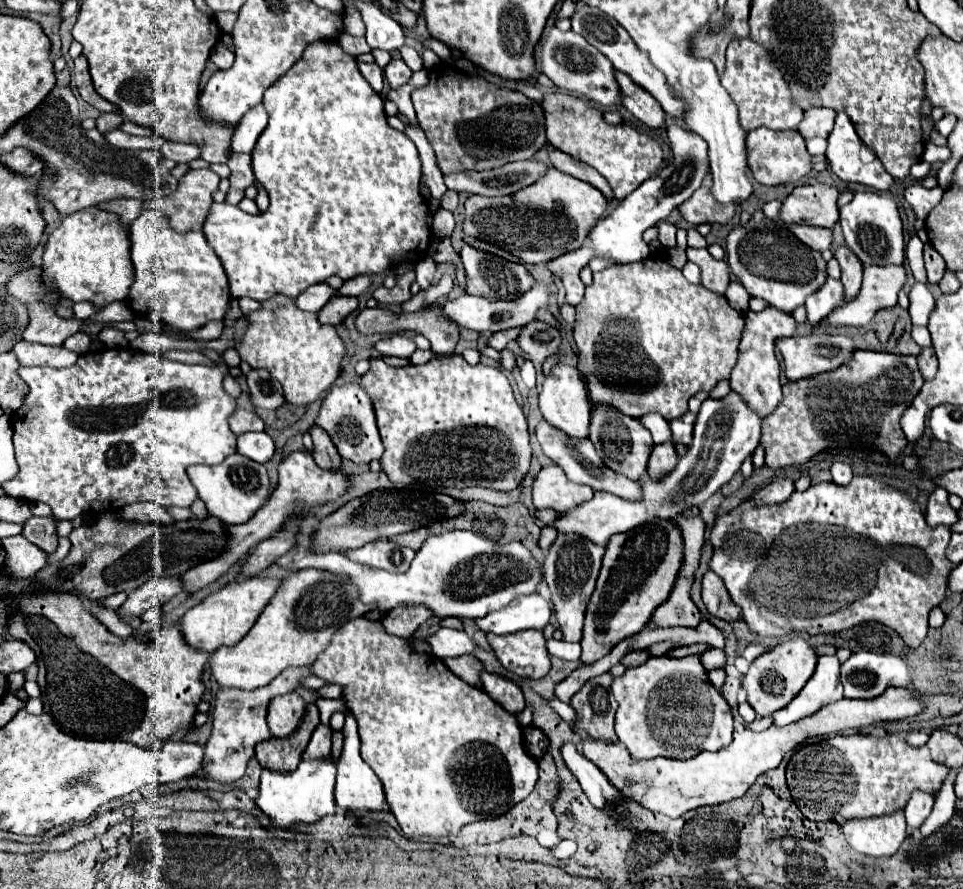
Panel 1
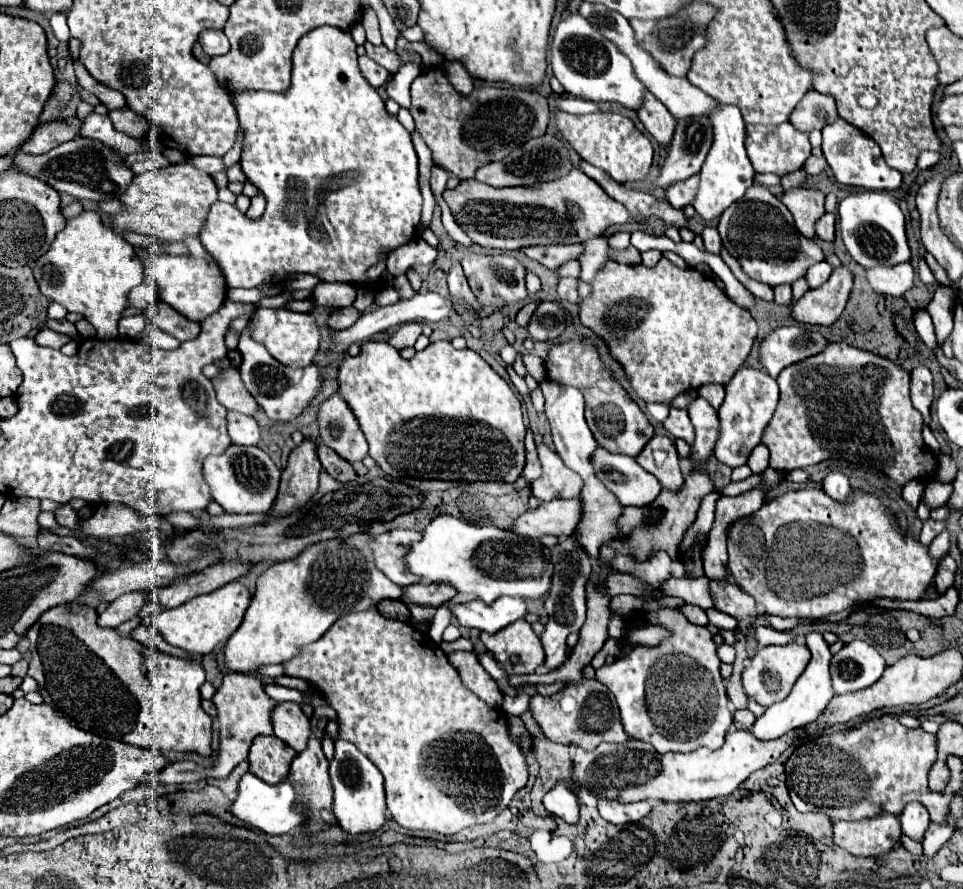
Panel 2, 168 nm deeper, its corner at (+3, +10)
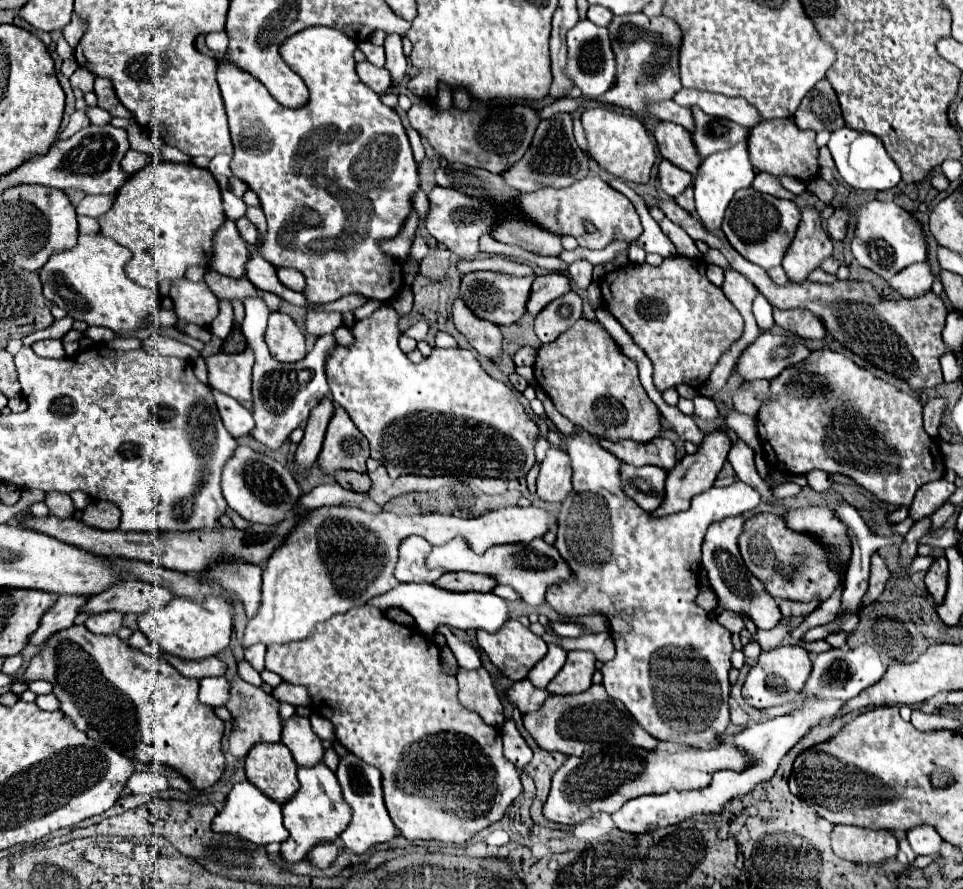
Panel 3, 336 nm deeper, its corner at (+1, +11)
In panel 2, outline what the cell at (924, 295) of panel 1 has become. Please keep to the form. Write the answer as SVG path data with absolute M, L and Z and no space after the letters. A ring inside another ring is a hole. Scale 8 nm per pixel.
M919 307L917 311L915 311L915 329L917 329L917 333L919 333L919 337L921 337L921 341L929 347L929 349L937 349L939 347L939 343L937 343L937 337L935 337L935 329L933 329L933 321L931 321L931 317L929 317L929 313L923 309L923 307Z

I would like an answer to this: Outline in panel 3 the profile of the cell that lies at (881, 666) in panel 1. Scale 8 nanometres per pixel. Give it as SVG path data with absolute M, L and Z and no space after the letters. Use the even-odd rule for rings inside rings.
M861 644L857 648L837 648L829 650L823 654L817 654L813 660L813 672L805 684L805 694L807 696L817 696L817 698L837 698L847 702L849 698L857 696L865 688L877 684L881 676L885 674L885 666L879 660L879 654L873 646Z

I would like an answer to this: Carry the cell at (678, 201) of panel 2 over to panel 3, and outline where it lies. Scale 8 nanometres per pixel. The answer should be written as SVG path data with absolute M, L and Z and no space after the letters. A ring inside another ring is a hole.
M661 160L661 164L659 164L659 180L661 180L663 192L669 194L671 198L677 198L685 188L689 188L693 184L693 176L689 172L677 168L669 160Z

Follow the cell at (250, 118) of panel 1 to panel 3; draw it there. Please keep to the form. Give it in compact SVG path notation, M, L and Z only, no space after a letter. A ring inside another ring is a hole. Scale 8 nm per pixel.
M219 154L217 158L211 160L209 170L211 170L213 174L223 174L223 176L229 178L229 176L233 174L233 172L231 172L231 156L227 156L227 154Z

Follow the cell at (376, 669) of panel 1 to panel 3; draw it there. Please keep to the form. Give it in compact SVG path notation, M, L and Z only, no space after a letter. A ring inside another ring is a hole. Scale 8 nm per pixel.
M369 604L361 606L361 608L353 608L351 612L345 612L341 616L333 616L333 618L329 618L329 622L319 624L317 630L309 638L305 638L301 642L269 646L267 648L267 656L265 656L265 668L275 672L275 674L279 674L289 684L305 686L309 690L309 696L311 696L313 712L317 712L319 716L323 716L323 718L333 722L337 740L351 754L359 756L367 764L371 764L371 766L381 770L387 812L389 812L393 824L399 828L399 832L407 840L441 840L441 842L457 842L457 844L461 844L461 842L469 840L475 832L479 832L479 830L487 828L489 824L501 820L505 810L507 810L507 806L523 792L517 766L513 762L505 760L503 742L501 742L501 730L485 724L481 720L481 716L477 716L477 712L469 712L469 708L461 706L461 702L457 700L457 680L455 680L455 676L451 676L451 674L447 674L443 670L439 646L433 640L425 638L415 628L409 628L409 626L403 626L403 624L397 624L397 622L385 618L385 614L379 608L373 608Z

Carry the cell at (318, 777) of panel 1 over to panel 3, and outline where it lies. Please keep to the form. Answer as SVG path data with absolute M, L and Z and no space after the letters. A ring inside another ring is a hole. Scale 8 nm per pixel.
M249 780L237 782L233 784L229 796L227 796L227 804L225 808L215 816L211 828L215 832L229 832L235 834L243 840L253 842L255 846L267 846L271 842L285 842L289 838L289 830L283 826L283 814L281 814L281 804L271 800L269 796L265 796L255 784L251 784Z

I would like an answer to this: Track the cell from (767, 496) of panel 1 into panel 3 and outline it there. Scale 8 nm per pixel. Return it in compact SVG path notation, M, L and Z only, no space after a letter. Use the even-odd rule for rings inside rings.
M729 516L725 520L713 522L707 530L705 542L703 542L703 568L707 570L709 582L719 598L719 610L731 610L731 612L745 612L757 628L761 630L771 630L781 622L781 612L777 602L765 592L763 584L749 574L745 568L739 548L737 548L737 538L743 532L745 518L743 516Z

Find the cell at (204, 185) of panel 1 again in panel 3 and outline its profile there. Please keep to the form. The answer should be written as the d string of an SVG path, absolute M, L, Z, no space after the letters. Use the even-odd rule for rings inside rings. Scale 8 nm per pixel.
M155 160L143 170L135 172L127 178L121 192L117 192L117 200L109 212L99 216L101 232L113 238L117 244L129 248L133 258L127 266L129 278L137 284L157 290L157 284L163 280L177 280L185 276L185 270L193 264L209 266L211 258L211 240L215 230L221 226L225 214L221 206L221 192L213 178L213 174L205 168L199 168L191 162L177 164L177 162L161 162Z

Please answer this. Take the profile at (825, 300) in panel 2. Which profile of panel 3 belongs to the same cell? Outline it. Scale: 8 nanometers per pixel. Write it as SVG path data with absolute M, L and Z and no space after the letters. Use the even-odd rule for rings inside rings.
M773 308L773 318L775 318L777 326L781 326L783 330L789 330L789 332L795 332L801 338L823 338L827 334L827 330L821 324L821 318L813 316L813 312L809 312L809 310Z

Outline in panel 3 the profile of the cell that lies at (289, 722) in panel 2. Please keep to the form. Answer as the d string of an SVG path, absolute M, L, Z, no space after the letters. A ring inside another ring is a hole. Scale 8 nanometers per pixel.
M295 714L283 722L281 742L291 750L293 758L299 766L311 766L323 758L321 740L311 730L309 718L303 718L299 714Z

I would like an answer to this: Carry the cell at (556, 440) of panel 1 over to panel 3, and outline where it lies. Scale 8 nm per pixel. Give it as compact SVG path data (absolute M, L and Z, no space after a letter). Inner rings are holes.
M623 462L619 468L619 478L625 494L633 498L645 512L653 512L653 508L659 508L665 496L665 470L657 466L637 468Z

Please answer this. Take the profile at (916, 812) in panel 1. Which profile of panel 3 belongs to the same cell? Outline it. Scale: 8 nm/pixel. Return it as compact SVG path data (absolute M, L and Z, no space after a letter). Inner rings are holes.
M923 824L911 828L907 832L907 840L915 854L933 854L935 856L941 846L941 836L937 834L937 830L923 826Z

